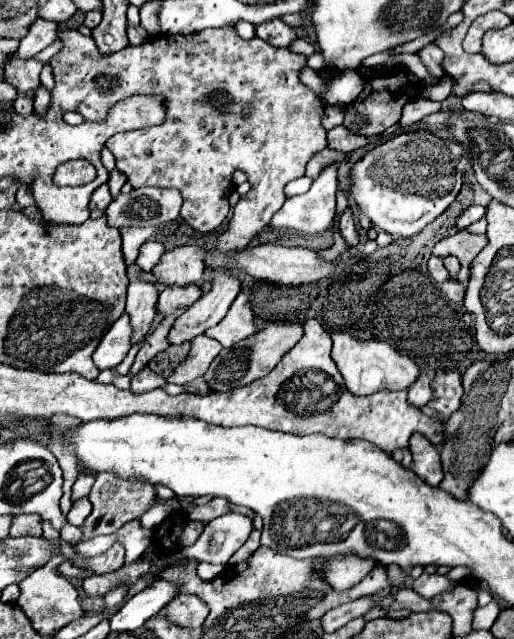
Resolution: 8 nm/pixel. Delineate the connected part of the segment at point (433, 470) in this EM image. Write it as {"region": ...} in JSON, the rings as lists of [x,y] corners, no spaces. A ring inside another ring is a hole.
{"region":[[[413,433],[411,435],[409,449],[413,453],[413,467],[411,469],[423,481],[427,481],[429,485],[437,487],[441,483],[441,459],[439,459],[439,451],[421,433]]]}

